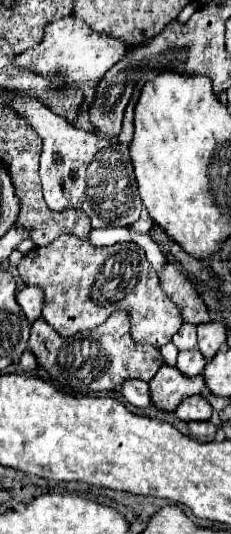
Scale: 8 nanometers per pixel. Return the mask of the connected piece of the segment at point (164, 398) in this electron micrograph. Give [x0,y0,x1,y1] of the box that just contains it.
[149,364,205,412]

